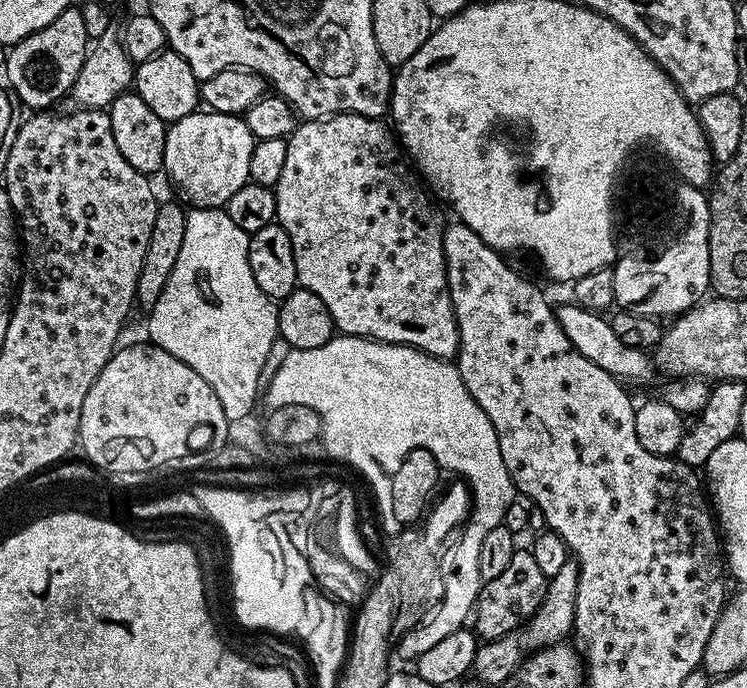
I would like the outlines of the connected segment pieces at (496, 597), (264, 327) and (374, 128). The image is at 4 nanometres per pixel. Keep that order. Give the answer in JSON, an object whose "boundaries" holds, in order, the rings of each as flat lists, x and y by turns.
{"boundaries":[[[517,550,514,558,510,558,510,566,506,566,498,578,487,581,480,589,474,609,474,631,477,637,485,641,497,640,502,638,502,634,512,632,526,623,540,608,548,586,549,577,538,570,538,562,534,562,531,551]],[[193,207,185,218,185,234,178,260,161,297,147,313,147,339,174,354,174,358,186,362,186,366,214,390,218,402,222,402,222,414,226,414,229,422,244,420,255,410,256,399,262,396,262,366,270,346,280,334,277,301,262,294,258,282,254,282,254,274,250,274,249,235,242,226,234,223,234,218,230,218,224,208]],[[341,112,338,116,326,116,323,120,304,120,297,123,292,135,287,137,286,166,282,166,282,178,278,178,274,186,275,223,283,226,286,234,290,234,290,246,294,246,294,266,299,287,318,294,318,298,326,302,326,310,330,310,333,325,343,335,383,340,385,344,406,344,409,348,416,348,428,356,451,361,459,353,460,335,456,325,454,306,448,293,446,258,442,250,446,217,436,209,437,201,430,195,429,189,414,171,413,165,405,159,406,153,399,139,394,135,393,129,387,123,384,125,384,122,380,118]]]}

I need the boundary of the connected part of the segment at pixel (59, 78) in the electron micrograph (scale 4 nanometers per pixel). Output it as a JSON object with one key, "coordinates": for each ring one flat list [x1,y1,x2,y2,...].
{"coordinates":[[70,6,50,22,50,26,42,26,34,34,22,38,22,42,11,45,6,53,6,74,10,78,10,86,16,91,16,98,28,110,48,110,55,100,60,100,71,93,74,82,78,78,78,70,82,70,82,62,90,51,90,39,86,34,85,19,81,9]]}

